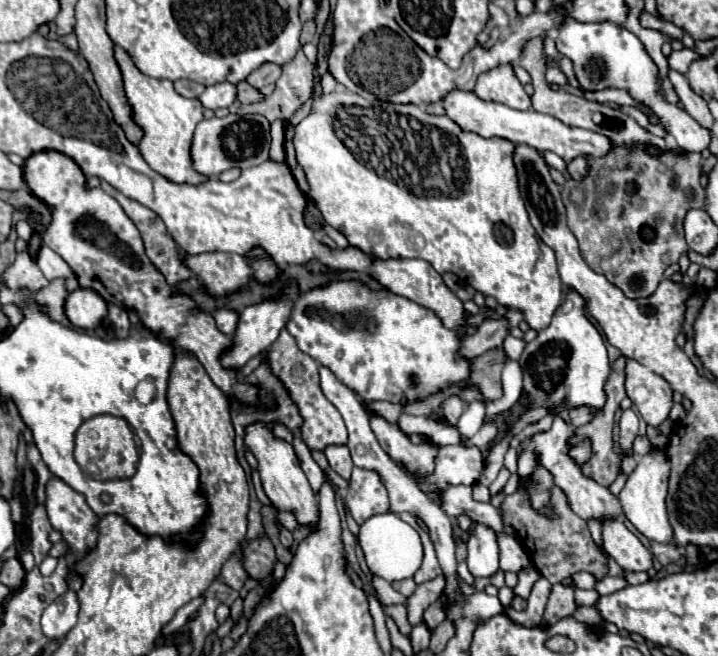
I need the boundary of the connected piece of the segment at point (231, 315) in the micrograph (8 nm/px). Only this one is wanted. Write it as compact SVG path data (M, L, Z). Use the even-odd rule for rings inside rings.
M217 309L211 313L217 327L225 333L225 335L235 335L235 327L237 327L237 321L239 321L239 315L237 311L229 311L229 309Z

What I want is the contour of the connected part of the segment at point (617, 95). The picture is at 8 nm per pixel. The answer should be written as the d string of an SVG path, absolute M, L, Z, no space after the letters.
M575 83L575 89L579 89L579 91L583 93L583 97L585 97L585 99L591 99L591 101L611 103L611 105L627 105L627 107L635 107L635 109L639 109L639 111L643 111L643 113L647 115L647 119L649 119L649 123L651 123L651 125L659 125L659 117L657 117L655 113L651 113L651 109L649 109L649 107L645 107L645 105L643 105L643 103L639 103L639 101L635 101L635 99L629 95L629 91L625 91L625 89L585 91L585 89L583 89L583 87L579 87L577 83Z

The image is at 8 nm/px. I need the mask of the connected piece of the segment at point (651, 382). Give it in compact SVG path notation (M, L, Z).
M627 359L625 389L647 425L659 427L669 417L673 407L673 389L661 375L647 371L647 367L633 359Z

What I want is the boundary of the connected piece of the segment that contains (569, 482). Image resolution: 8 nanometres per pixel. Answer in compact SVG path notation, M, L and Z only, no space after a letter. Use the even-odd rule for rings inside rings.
M582 406L577 409L571 409L571 422L567 425L561 417L555 417L553 421L553 427L547 431L547 433L541 433L541 435L535 435L529 443L529 447L523 451L523 455L519 457L519 463L517 463L517 475L521 479L527 479L535 467L537 467L537 461L549 469L555 477L555 485L561 487L571 503L571 509L583 517L585 521L589 519L597 519L597 521L607 521L607 519L619 519L621 517L621 505L619 505L619 499L607 489L607 487L601 487L599 483L595 483L593 479L585 477L579 469L579 465L573 463L573 459L567 455L567 439L573 435L573 432L578 427L591 422L597 412L594 409Z

